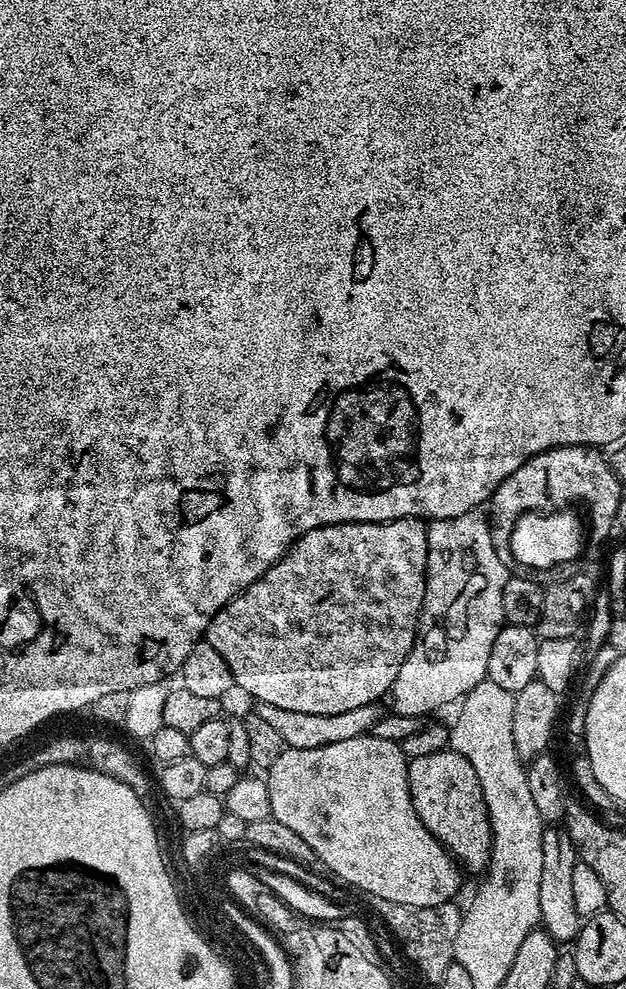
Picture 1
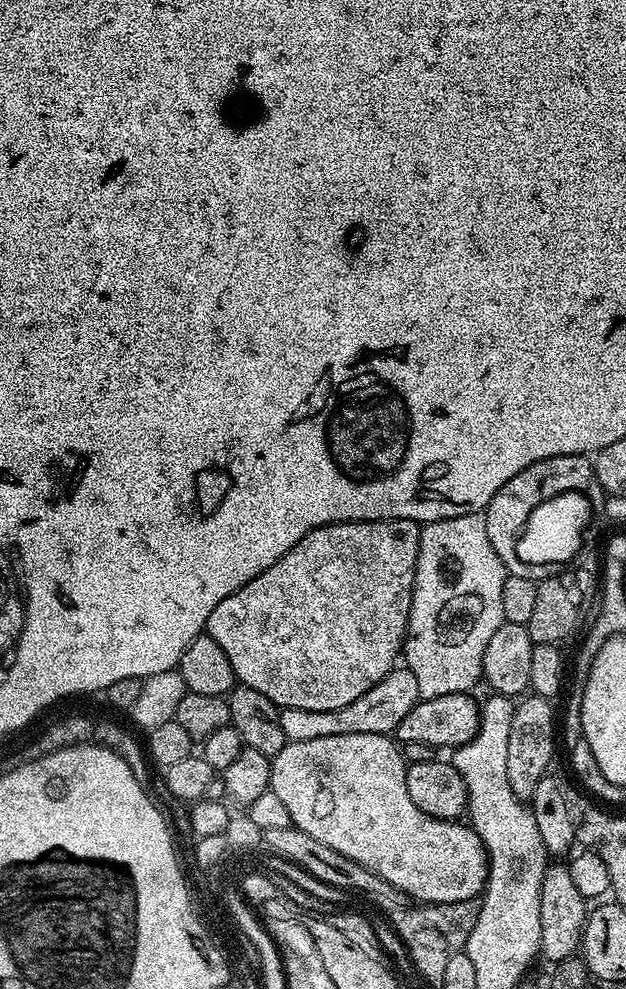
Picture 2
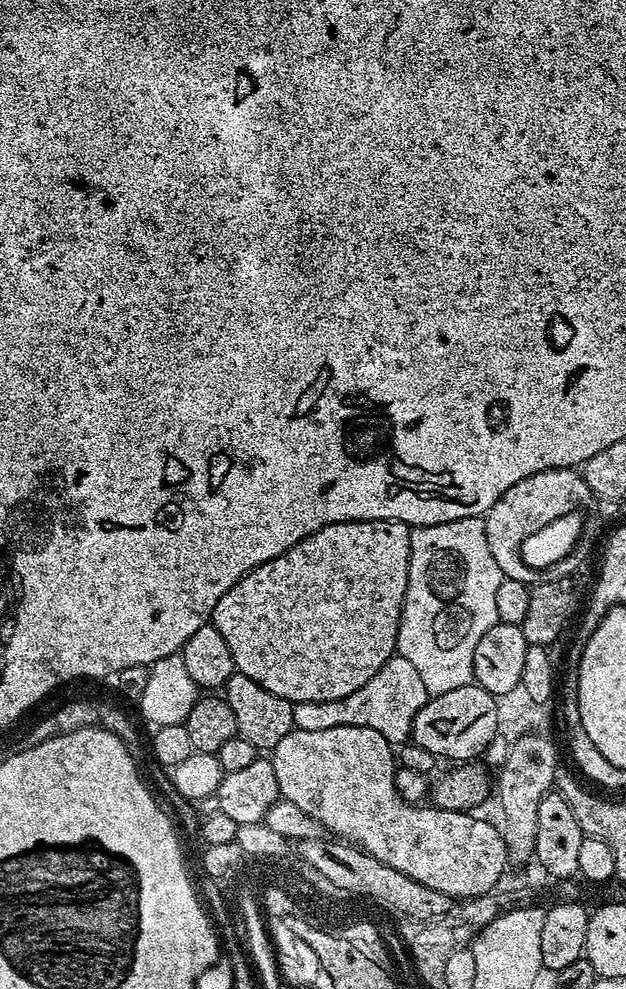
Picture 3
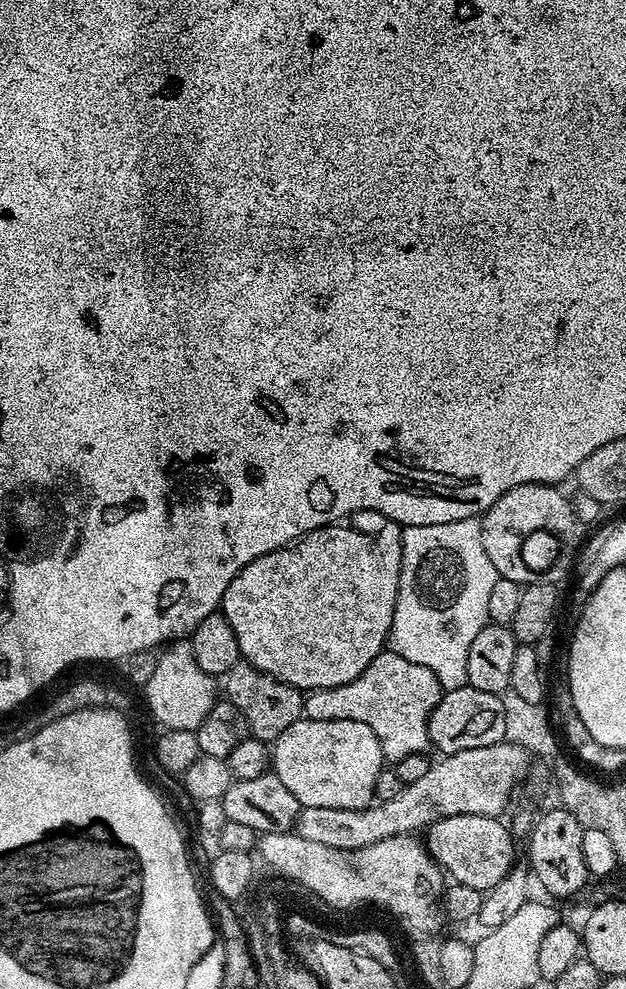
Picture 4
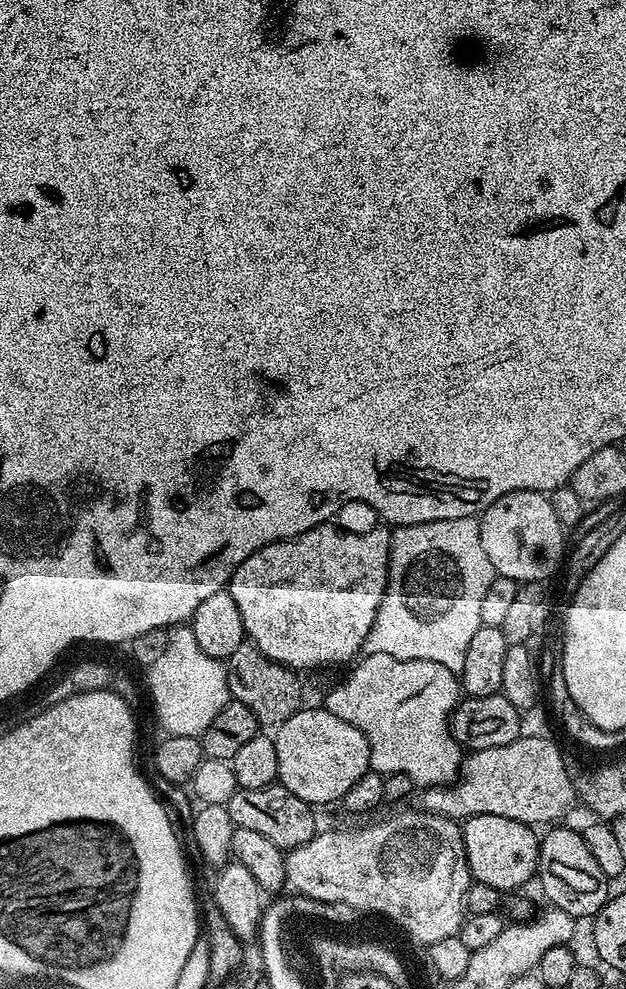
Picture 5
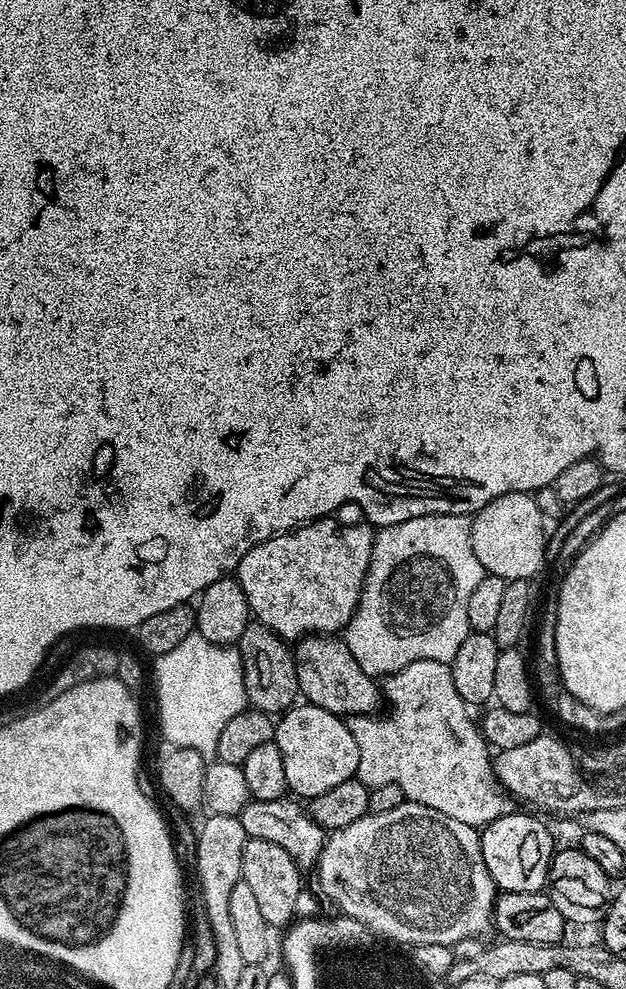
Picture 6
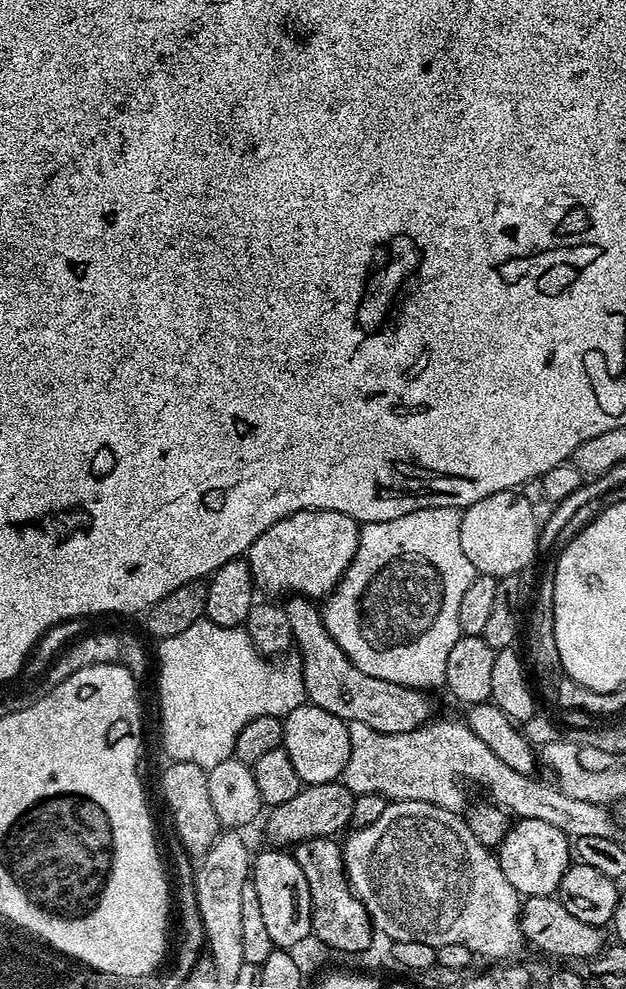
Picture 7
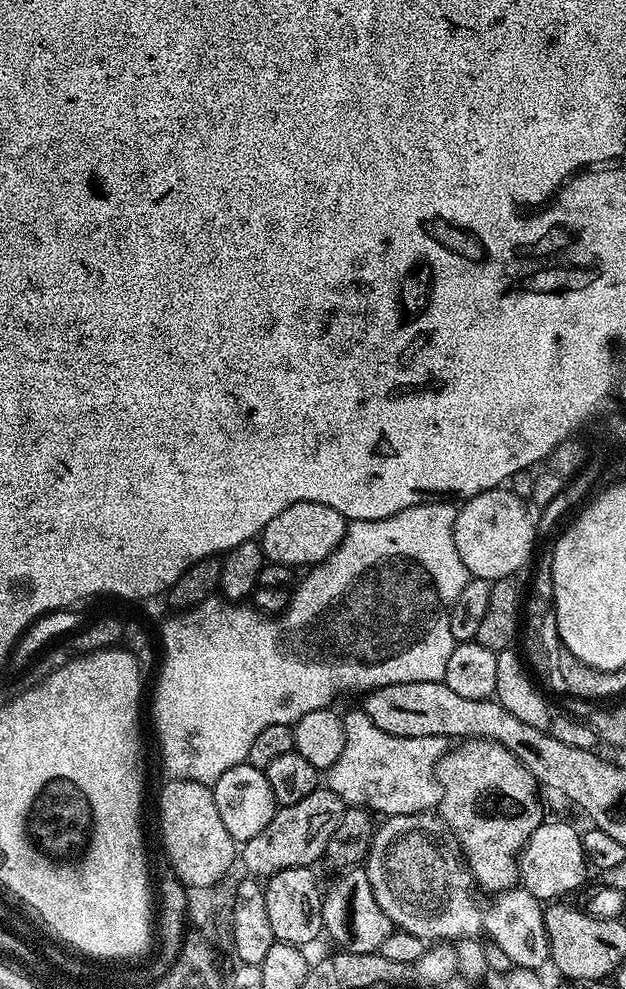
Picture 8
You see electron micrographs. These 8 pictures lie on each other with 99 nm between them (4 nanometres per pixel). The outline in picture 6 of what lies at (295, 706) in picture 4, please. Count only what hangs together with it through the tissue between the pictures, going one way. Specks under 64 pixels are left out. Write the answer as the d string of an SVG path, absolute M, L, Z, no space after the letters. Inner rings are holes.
M249 622L246 630L242 630L238 651L244 671L244 689L251 707L269 714L283 714L297 703L298 675L289 641L274 634L274 630L270 630L265 624Z

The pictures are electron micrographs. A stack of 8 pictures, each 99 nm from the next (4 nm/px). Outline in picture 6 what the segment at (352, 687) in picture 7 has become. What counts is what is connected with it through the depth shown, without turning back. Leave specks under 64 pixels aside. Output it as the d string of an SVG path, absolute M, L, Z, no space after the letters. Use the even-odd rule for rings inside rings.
M313 634L301 637L295 643L293 656L298 675L299 693L307 703L329 710L330 713L341 718L373 715L379 709L376 707L379 706L380 700L382 704L381 685L373 677L368 676L366 670L362 670L362 666L358 666L358 658L350 654L350 650L341 637L332 634Z

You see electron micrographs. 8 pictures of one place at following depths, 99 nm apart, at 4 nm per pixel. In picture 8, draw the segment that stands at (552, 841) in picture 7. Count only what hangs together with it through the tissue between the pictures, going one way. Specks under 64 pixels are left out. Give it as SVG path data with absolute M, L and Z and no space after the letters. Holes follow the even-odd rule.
M564 820L542 822L530 834L520 851L519 883L541 902L556 902L568 898L575 888L584 884L584 875L590 872L588 859L584 857L581 833Z

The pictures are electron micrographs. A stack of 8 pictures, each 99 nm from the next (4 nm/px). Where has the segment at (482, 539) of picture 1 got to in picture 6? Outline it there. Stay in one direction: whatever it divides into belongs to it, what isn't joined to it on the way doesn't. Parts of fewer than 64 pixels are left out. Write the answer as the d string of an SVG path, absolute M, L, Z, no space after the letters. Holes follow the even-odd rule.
M458 514L412 516L406 522L391 524L376 532L360 601L342 632L350 654L358 658L358 666L362 666L368 676L387 678L419 660L451 665L454 654L458 654L458 646L466 642L470 631L466 602L470 602L470 593L486 574L482 562L474 555L471 533L472 516Z

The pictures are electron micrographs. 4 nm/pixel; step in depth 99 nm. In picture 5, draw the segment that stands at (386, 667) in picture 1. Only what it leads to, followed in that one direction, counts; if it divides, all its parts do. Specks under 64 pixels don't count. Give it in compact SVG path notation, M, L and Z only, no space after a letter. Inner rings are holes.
M332 522L319 524L318 527L306 530L289 540L276 540L273 544L262 546L257 552L250 554L250 558L246 558L246 562L242 562L236 567L226 589L234 598L235 604L238 605L238 614L242 614L245 637L255 644L258 650L262 650L262 654L266 654L266 658L293 670L332 668L335 664L346 663L347 660L355 661L361 655L366 642L366 634L370 634L370 630L374 626L378 606L382 606L382 598L388 581L388 559L392 549L392 532L387 527L384 527L385 529L372 528L369 532L347 532L346 529L335 528L334 525L335 523Z

